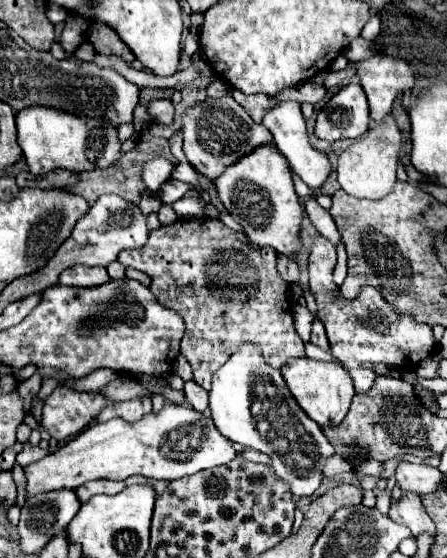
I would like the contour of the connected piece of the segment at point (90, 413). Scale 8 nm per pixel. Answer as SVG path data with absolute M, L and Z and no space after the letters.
M59 385L43 404L41 426L51 438L67 440L91 424L101 408L109 404L113 402L98 392L79 392Z

